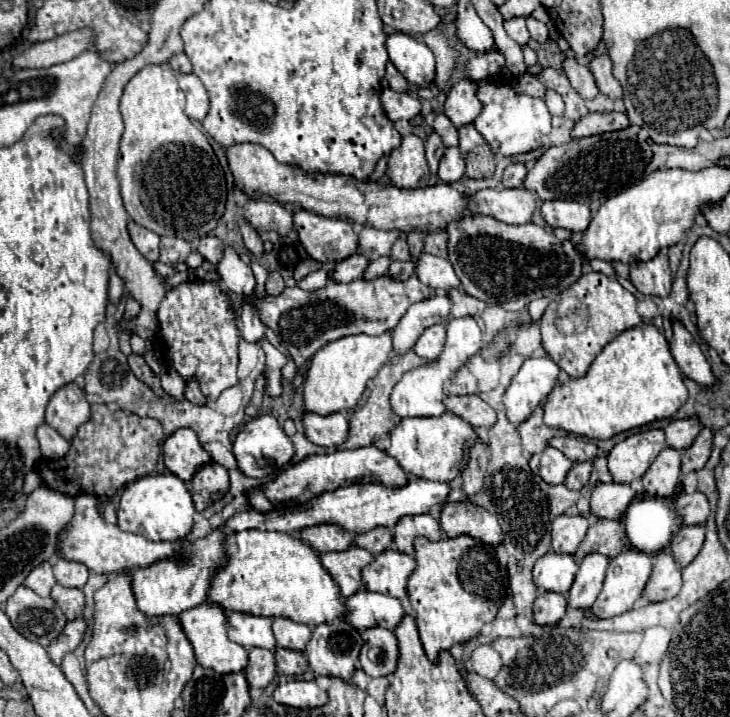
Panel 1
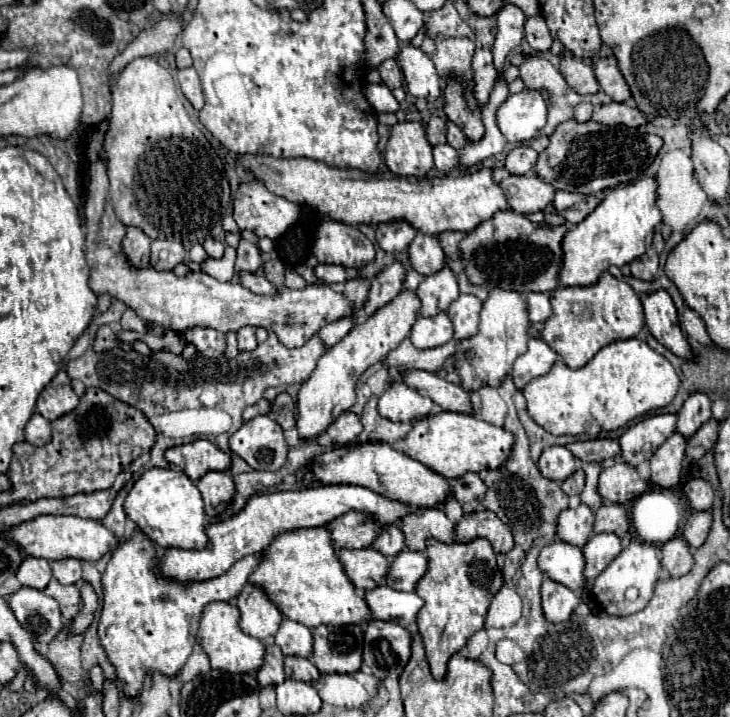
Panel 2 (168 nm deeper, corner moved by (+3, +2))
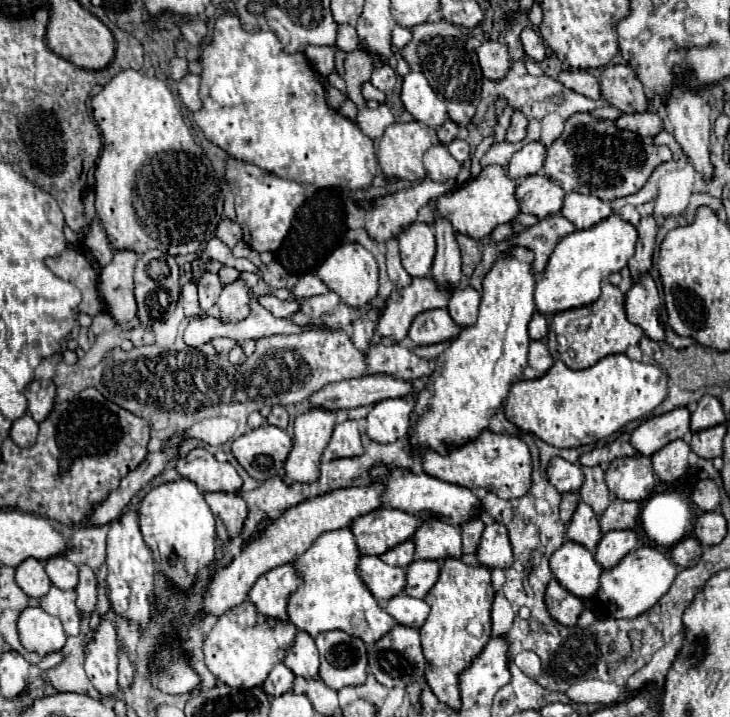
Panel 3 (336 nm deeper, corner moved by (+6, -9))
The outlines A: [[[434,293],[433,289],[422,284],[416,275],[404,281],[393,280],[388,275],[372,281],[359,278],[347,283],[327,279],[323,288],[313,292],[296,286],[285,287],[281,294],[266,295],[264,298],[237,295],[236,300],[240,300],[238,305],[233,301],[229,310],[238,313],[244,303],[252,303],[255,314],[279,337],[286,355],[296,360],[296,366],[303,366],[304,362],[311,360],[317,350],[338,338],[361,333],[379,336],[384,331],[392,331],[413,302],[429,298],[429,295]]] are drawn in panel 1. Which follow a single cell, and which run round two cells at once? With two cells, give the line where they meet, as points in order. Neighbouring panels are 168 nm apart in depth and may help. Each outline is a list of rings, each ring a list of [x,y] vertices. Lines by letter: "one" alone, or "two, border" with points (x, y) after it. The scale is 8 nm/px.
A: one

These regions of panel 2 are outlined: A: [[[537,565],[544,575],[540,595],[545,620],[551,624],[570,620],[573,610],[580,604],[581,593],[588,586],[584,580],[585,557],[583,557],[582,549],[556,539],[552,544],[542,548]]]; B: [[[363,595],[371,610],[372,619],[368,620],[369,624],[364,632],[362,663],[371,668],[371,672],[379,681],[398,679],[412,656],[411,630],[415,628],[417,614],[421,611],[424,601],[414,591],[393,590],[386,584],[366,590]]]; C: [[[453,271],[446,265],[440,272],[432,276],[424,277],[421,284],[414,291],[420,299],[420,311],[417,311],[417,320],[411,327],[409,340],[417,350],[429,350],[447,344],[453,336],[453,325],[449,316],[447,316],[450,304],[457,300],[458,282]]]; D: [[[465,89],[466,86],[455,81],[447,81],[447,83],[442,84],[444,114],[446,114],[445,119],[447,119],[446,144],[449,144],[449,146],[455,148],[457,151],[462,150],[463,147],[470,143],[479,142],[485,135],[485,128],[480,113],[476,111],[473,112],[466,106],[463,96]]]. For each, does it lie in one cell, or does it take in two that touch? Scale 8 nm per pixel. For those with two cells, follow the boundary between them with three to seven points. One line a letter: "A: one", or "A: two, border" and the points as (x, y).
A: two, border (544, 577), (547, 576), (558, 583), (562, 583), (580, 595)
B: two, border (372, 619), (396, 621), (410, 630)
C: two, border (445, 313), (441, 311), (428, 317), (418, 317)
D: two, border (447, 120), (452, 121), (461, 130), (469, 143)

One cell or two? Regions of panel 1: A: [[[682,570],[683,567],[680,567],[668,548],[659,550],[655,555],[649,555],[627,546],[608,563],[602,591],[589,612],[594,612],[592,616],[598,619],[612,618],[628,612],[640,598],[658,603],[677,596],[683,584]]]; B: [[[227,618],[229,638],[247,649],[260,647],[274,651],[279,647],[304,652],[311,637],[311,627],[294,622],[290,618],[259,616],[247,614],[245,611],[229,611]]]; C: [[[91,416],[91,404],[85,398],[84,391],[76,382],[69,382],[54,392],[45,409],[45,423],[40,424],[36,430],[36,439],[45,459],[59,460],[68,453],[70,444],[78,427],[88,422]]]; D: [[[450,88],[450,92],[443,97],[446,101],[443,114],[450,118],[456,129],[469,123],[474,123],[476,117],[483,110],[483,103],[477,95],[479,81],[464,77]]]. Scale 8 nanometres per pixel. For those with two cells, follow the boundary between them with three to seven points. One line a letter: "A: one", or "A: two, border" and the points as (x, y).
A: two, border (653, 555), (651, 558), (651, 574), (643, 588), (643, 597)
B: two, border (273, 617), (271, 627), (277, 646)
C: two, border (45, 423), (51, 425), (68, 441)
D: one

